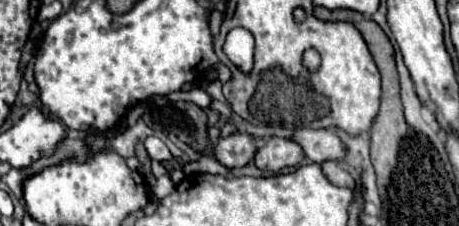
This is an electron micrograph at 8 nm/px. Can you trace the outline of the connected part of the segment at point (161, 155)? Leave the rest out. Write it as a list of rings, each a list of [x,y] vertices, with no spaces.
[[[153,135],[147,137],[147,139],[145,139],[145,149],[147,149],[149,157],[155,159],[155,161],[169,161],[169,159],[171,159],[169,149],[165,147],[165,143],[163,143],[159,137],[153,137]]]

